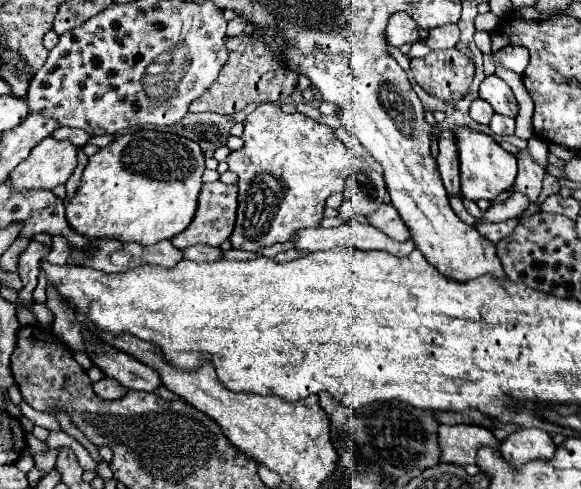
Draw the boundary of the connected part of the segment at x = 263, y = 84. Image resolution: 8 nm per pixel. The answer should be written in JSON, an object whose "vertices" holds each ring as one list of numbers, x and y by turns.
{"vertices":[[240,34,240,36,226,38,226,46,228,46,228,62,226,62,226,66,222,68,222,72,220,72,220,76,216,78,216,82,214,82,200,98,196,98,196,100,190,104,190,112,236,114,236,112,244,110,248,104,254,104,256,108,260,104,280,102,280,100,288,98,288,96,292,94,292,90,296,88,298,76,292,74,288,68,282,66,282,62,278,60,278,56,274,56,274,54,270,52,270,48,266,46,264,40,260,40,260,38,256,38,256,36]]}

